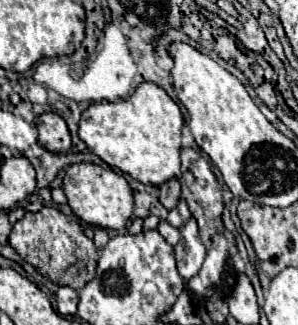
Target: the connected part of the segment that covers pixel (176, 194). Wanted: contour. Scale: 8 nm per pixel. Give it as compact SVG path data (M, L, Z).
M168 180L166 184L160 186L160 202L166 210L172 210L180 200L180 182L178 180Z

